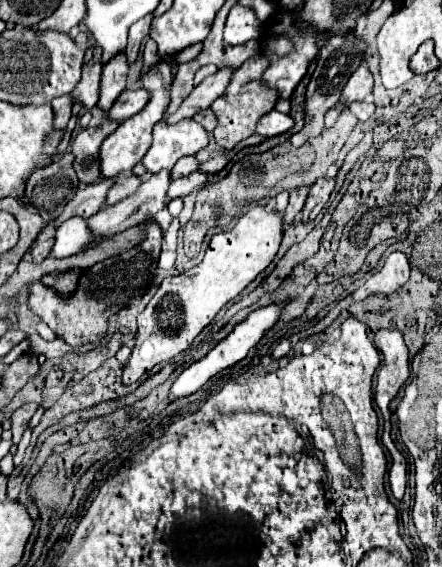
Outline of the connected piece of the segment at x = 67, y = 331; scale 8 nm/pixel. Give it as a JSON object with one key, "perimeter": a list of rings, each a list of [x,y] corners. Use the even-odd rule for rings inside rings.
{"perimeter":[[[153,216],[147,218],[145,224],[147,228],[141,244],[87,268],[79,276],[79,292],[73,292],[69,300],[61,298],[53,288],[43,286],[41,282],[33,284],[33,312],[67,344],[79,346],[101,340],[107,332],[107,318],[113,312],[111,308],[115,308],[115,312],[123,310],[133,298],[145,294],[151,286],[161,252],[161,228]]]}

